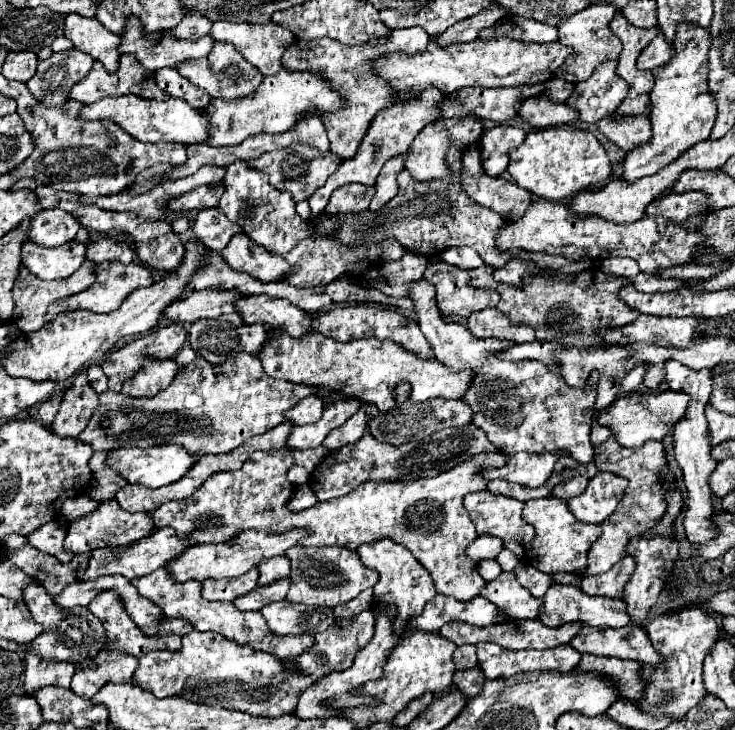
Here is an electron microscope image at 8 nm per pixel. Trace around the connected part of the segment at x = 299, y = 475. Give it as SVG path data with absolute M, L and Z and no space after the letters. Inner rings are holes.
M294 465L294 467L290 469L290 473L288 473L288 479L290 479L290 483L294 483L294 485L306 485L308 479L310 479L310 473L308 473L304 467Z

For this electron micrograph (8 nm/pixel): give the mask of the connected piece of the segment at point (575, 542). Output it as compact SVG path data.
M556 497L526 501L522 517L536 531L530 551L528 551L528 557L530 557L528 565L532 565L534 569L538 569L542 573L558 573L558 571L574 573L574 571L586 567L586 553L588 553L590 545L602 533L600 525L588 525L588 523L580 523L578 519L574 519L574 515L568 511L566 503Z

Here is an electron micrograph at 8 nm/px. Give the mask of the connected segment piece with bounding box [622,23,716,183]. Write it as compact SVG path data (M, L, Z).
M680 23L674 39L674 57L664 65L654 69L654 89L650 93L650 123L652 123L652 137L648 143L630 151L624 159L624 173L622 181L634 183L646 175L658 173L662 167L678 159L686 149L692 145L706 141L710 129L716 121L716 103L710 99L706 77L708 77L708 47L710 47L710 33L702 27L692 23Z

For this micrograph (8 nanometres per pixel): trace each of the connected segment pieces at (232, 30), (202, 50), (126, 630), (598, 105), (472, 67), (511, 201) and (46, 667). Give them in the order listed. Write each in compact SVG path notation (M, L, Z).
M216 21L212 25L212 33L210 33L216 41L228 41L232 43L242 57L252 63L262 75L274 75L278 73L282 67L282 55L286 51L286 47L290 47L290 43L294 43L294 35L286 29L280 27L272 21L264 23L264 25L252 25L252 23L228 23L228 21Z
M132 15L126 19L124 31L120 35L120 53L132 53L148 71L158 71L162 67L176 69L180 63L192 63L196 59L206 57L212 47L214 47L214 39L210 35L200 39L174 39L170 31L158 31L158 35L144 35L142 25L138 23L138 17L132 17Z
M100 591L94 597L94 603L88 609L102 621L106 631L104 651L126 651L126 655L134 655L140 659L142 655L156 651L156 649L180 649L180 635L158 635L148 637L134 627L134 621L126 615L122 607L122 599L114 595L114 591Z
M606 61L594 69L590 79L574 85L568 105L580 113L580 119L586 123L596 123L608 113L618 109L622 103L628 83L616 75L618 61Z
M508 37L500 39L490 39L490 41L480 41L474 39L470 43L460 43L452 45L448 49L440 49L434 39L430 39L426 51L416 53L416 55L390 55L382 57L374 63L374 71L382 75L398 93L404 91L424 91L428 85L438 87L444 95L454 93L460 87L516 87L516 85L526 85L526 83L540 83L548 81L556 69L564 63L564 59L570 55L570 47L564 47L560 41L554 43L524 43L524 41L514 41Z
M470 145L462 155L462 191L470 195L478 205L488 207L506 219L518 219L530 205L532 193L518 187L510 179L490 177L480 165L480 155L474 145Z
M26 649L26 669L24 669L24 691L26 695L34 697L34 691L58 685L58 687L70 687L72 675L76 667L72 663L60 663L60 661L44 661L36 657L30 649Z

